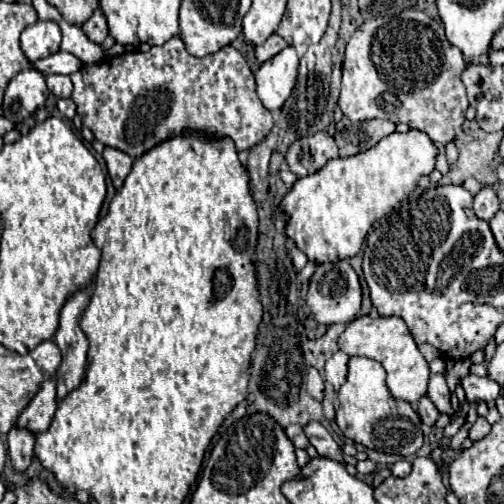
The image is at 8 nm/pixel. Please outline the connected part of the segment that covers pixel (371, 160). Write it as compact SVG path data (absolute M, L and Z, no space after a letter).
M408 131L408 133L392 133L384 137L376 147L352 155L352 157L336 157L330 159L320 171L298 179L292 189L284 195L280 209L288 217L284 233L288 239L296 243L296 247L308 257L308 261L320 265L320 263L336 263L340 259L352 259L362 243L370 227L382 218L389 216L392 212L397 211L400 203L406 199L418 179L422 175L428 175L434 169L436 163L436 145L424 135L422 131Z

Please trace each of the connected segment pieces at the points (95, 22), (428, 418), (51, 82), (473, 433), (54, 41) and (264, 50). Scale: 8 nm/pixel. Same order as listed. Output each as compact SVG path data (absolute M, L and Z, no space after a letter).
M100 9L94 11L94 15L82 25L82 29L94 43L102 43L108 37L108 23L106 23L106 17Z
M424 395L422 399L420 399L420 403L418 403L418 415L420 415L420 419L422 419L422 423L424 425L434 425L436 423L436 419L440 417L440 413L436 411L436 407L434 407L434 403Z
M48 75L46 83L48 83L48 89L52 91L52 95L58 99L70 97L70 93L72 93L72 81L68 75Z
M478 417L476 423L470 425L470 429L468 429L468 437L470 437L472 441L478 441L478 439L482 439L484 435L488 435L488 431L490 431L490 423L488 423L484 417Z
M36 21L22 31L22 51L30 63L44 59L60 47L60 27L56 21Z
M270 35L260 47L254 47L254 51L256 51L256 57L258 57L258 61L268 61L268 59L272 59L274 55L278 55L282 49L286 49L290 43L286 41L286 39L282 39L280 35Z

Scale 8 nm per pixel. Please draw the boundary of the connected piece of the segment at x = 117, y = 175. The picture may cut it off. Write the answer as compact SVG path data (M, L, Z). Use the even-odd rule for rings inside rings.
M106 147L104 149L104 161L108 165L108 175L114 183L116 189L120 189L124 185L124 179L126 175L130 173L132 165L134 165L134 159L118 149L112 149L112 147Z

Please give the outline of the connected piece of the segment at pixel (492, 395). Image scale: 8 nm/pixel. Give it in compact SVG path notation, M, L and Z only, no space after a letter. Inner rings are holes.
M466 375L460 379L462 389L466 391L466 397L470 401L494 401L500 397L500 385L492 383L486 377L476 377L476 375Z

